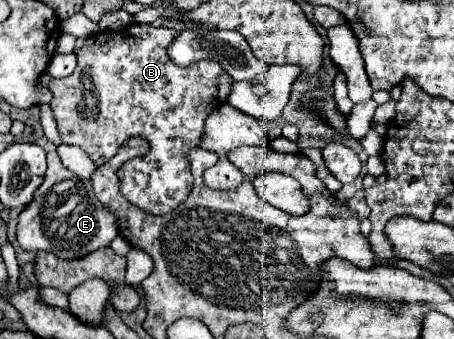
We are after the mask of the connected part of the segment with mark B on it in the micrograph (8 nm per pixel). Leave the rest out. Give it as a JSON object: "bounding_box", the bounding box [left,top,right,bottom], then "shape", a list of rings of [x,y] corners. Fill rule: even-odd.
{"bounding_box":[50,25,232,215],"shape":[[[130,25],[124,31],[100,31],[84,41],[84,45],[76,51],[78,67],[70,77],[52,79],[50,91],[54,93],[50,107],[54,121],[58,125],[62,143],[78,145],[84,149],[96,165],[104,165],[110,161],[120,145],[130,137],[144,137],[150,143],[150,153],[126,162],[118,170],[122,179],[122,193],[126,199],[140,209],[162,215],[174,211],[192,189],[192,173],[188,171],[188,161],[184,155],[198,147],[204,119],[212,113],[214,107],[224,103],[228,91],[232,87],[232,79],[226,71],[208,59],[192,63],[188,67],[178,67],[168,57],[168,45],[178,37],[176,29],[154,29],[152,25]]]}

